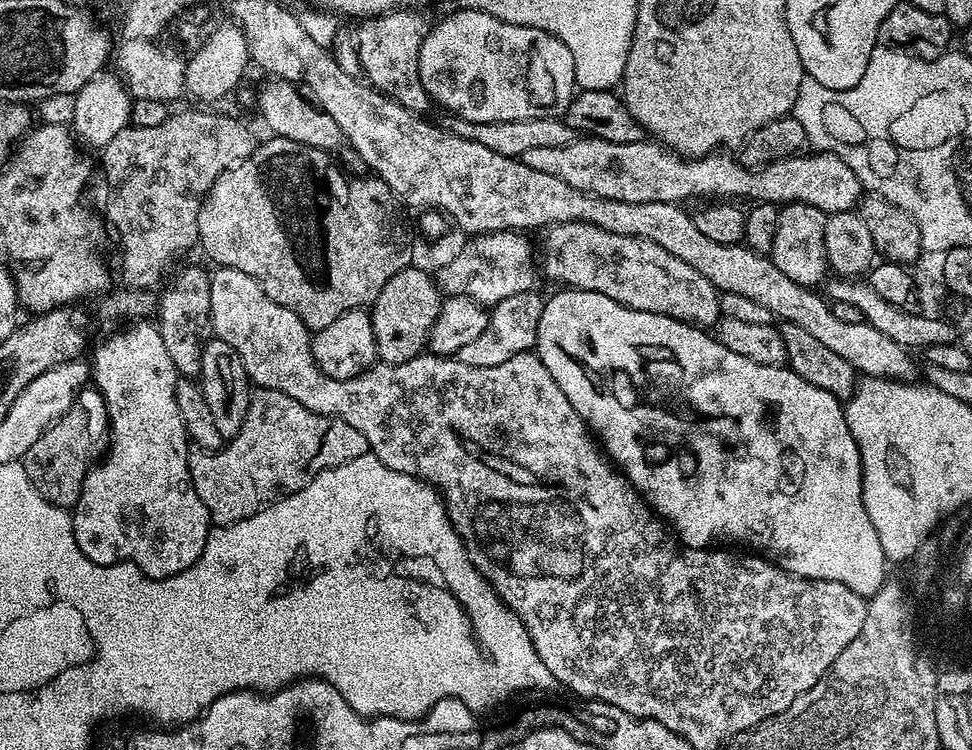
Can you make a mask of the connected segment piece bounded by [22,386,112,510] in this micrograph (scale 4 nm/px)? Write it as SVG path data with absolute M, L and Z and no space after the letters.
M89 386L77 394L70 410L66 410L66 414L55 420L40 435L38 442L26 450L22 463L38 494L51 504L68 510L78 502L86 474L108 451L111 438L112 420L108 416L104 393Z

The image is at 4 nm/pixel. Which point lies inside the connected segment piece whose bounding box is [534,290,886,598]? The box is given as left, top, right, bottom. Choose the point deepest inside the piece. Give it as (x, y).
(719, 446)

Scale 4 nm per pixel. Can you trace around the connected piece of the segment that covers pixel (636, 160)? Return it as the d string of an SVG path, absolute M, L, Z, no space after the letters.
M576 138L570 144L562 146L538 146L538 150L526 150L523 156L523 162L526 166L530 166L530 170L542 170L542 174L554 174L554 178L562 178L562 182L566 182L570 186L574 186L578 190L588 192L591 196L601 196L602 198L610 198L618 202L666 202L667 204L680 204L684 198L690 196L708 196L711 192L718 192L722 198L736 198L732 196L750 196L750 200L754 202L763 202L766 204L775 204L783 206L785 204L809 204L810 206L818 206L818 210L822 210L825 214L833 212L850 212L853 211L861 203L862 185L858 174L854 174L854 170L850 170L850 166L846 166L846 162L842 162L842 158L838 158L838 154L833 152L822 152L819 150L809 151L807 154L799 156L791 156L785 160L779 160L773 164L763 164L761 168L745 168L739 159L736 160L732 156L720 156L724 154L713 154L710 156L697 156L689 158L680 156L677 152L673 152L670 148L665 148L659 142L641 142L638 144L615 144L614 142L606 142L595 138Z

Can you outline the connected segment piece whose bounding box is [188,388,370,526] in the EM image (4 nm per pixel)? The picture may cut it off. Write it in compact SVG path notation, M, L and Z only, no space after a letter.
M260 388L253 391L240 433L231 437L219 451L189 451L188 465L192 481L198 490L198 498L202 498L202 502L208 507L211 523L223 526L237 524L276 500L283 500L284 497L302 490L322 470L369 455L369 452L362 430L354 430L350 422L341 420L338 416L312 412L302 406L302 402L290 398L290 394L279 392L277 388Z

